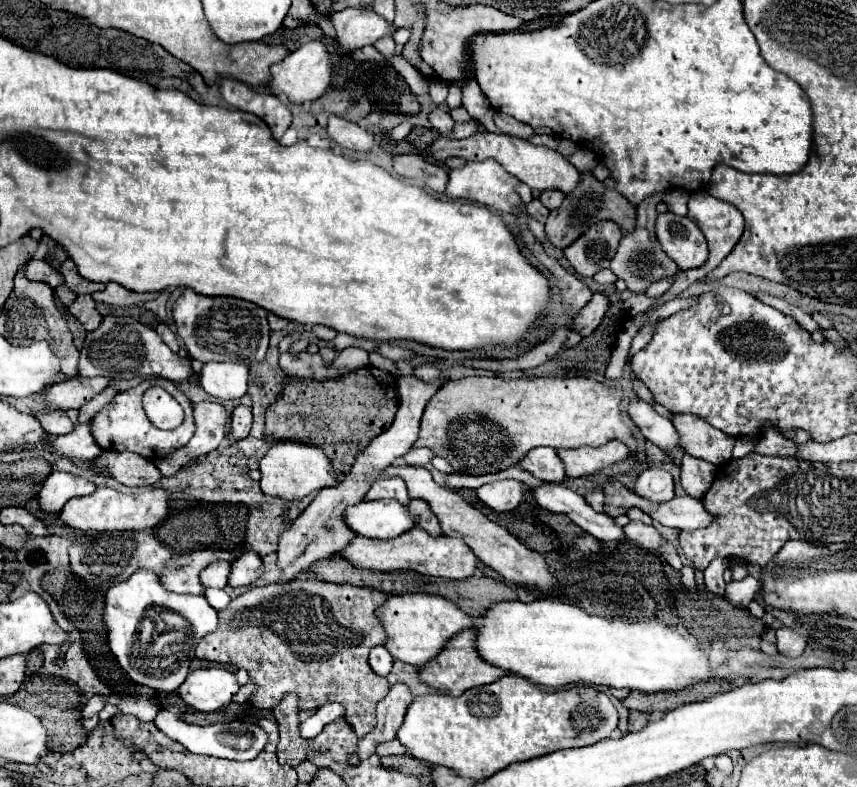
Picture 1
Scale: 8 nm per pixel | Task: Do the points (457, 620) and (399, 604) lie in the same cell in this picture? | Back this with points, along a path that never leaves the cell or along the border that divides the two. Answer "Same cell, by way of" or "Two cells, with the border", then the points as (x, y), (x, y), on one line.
Same cell, by way of (424, 602)

